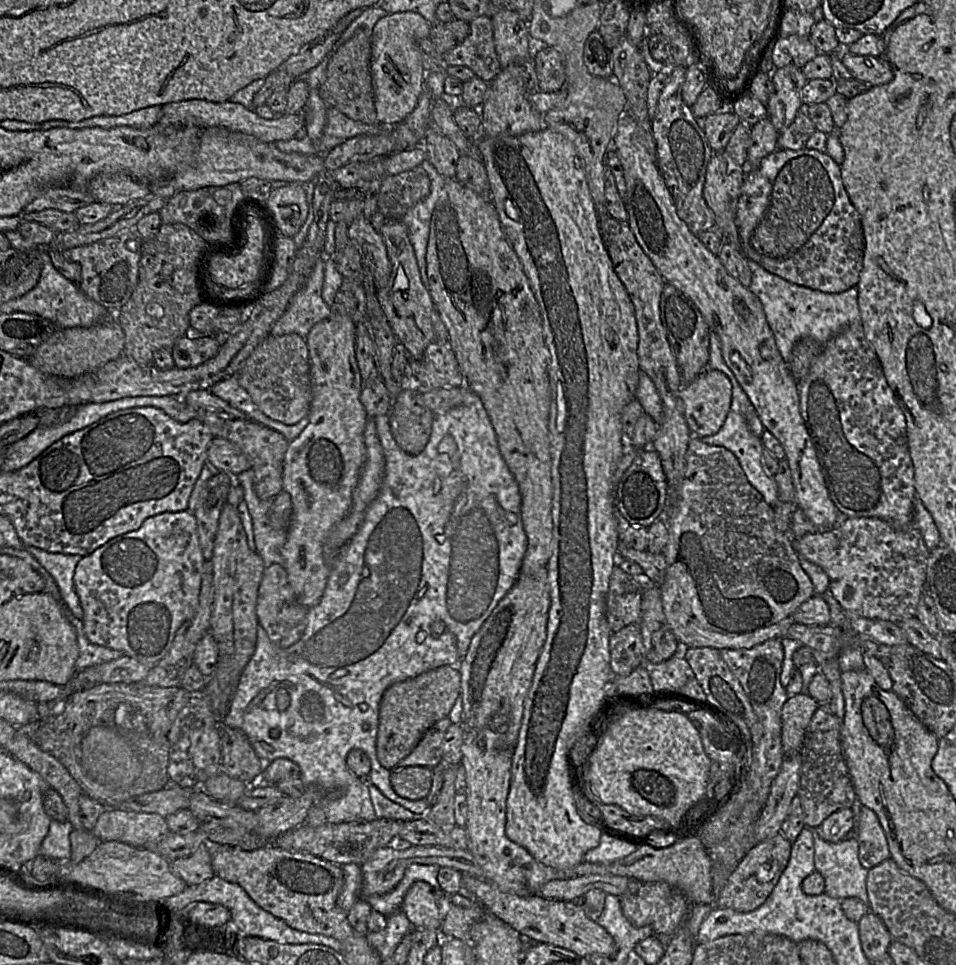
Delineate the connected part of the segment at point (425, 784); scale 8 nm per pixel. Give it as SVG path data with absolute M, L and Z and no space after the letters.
M408 766L393 771L390 782L400 797L408 800L425 799L432 785L432 770L424 766Z

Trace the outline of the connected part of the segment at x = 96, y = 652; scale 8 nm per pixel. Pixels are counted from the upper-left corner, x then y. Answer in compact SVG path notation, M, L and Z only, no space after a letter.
M65 607L64 613L76 633L79 656L75 664L75 671L80 671L91 665L109 662L124 656L124 653L121 651L91 643L85 635L83 622L75 618Z

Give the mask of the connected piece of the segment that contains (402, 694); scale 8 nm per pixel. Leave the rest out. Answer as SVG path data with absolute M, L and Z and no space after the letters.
M444 665L418 676L392 684L382 695L379 704L379 724L376 752L379 763L393 770L395 765L408 756L424 733L437 721L447 717L461 693L461 674L457 666Z

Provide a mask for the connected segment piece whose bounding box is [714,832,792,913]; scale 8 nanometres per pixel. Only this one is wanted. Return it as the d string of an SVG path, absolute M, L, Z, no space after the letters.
M780 832L754 846L739 862L721 889L714 907L730 908L747 913L760 907L769 897L785 870L792 843Z

